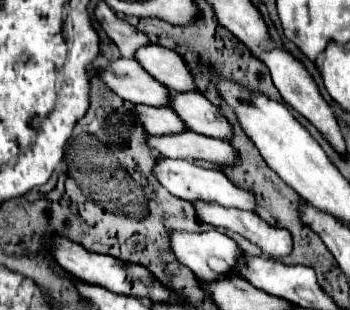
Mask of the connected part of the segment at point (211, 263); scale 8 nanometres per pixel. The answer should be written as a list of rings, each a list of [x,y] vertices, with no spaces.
[[[174,231],[170,243],[176,259],[190,267],[196,277],[202,277],[202,281],[216,281],[218,277],[226,277],[226,273],[234,273],[234,261],[246,257],[236,241],[218,231]]]

